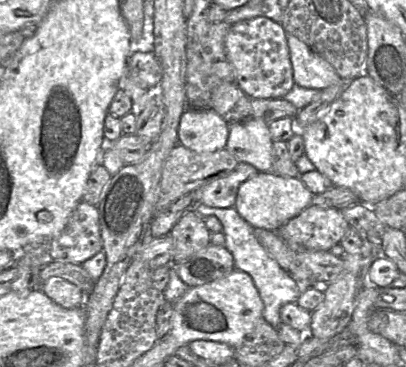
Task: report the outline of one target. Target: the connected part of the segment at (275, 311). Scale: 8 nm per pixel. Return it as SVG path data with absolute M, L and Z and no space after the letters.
M199 203L193 209L202 219L212 215L221 222L225 236L225 248L233 256L235 268L251 276L264 305L263 317L276 329L282 323L280 318L281 307L289 302L296 303L302 292L300 285L268 254L257 240L254 227L240 216L235 207L215 208Z

